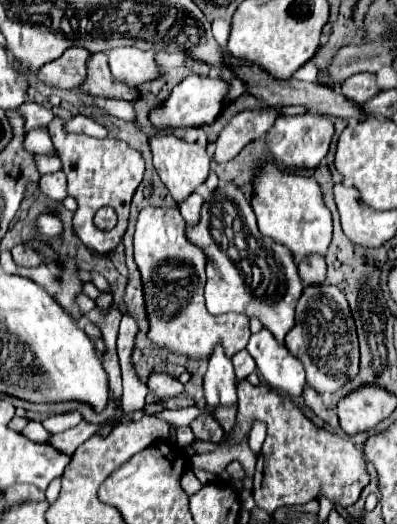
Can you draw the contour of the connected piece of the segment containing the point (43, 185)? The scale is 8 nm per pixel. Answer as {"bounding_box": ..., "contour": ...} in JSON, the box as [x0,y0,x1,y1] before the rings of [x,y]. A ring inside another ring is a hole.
{"bounding_box":[39,171,67,201],"contour":[[[57,171],[57,173],[49,173],[49,175],[41,175],[39,177],[39,191],[55,201],[61,201],[67,197],[67,189],[65,189],[65,173]]]}

